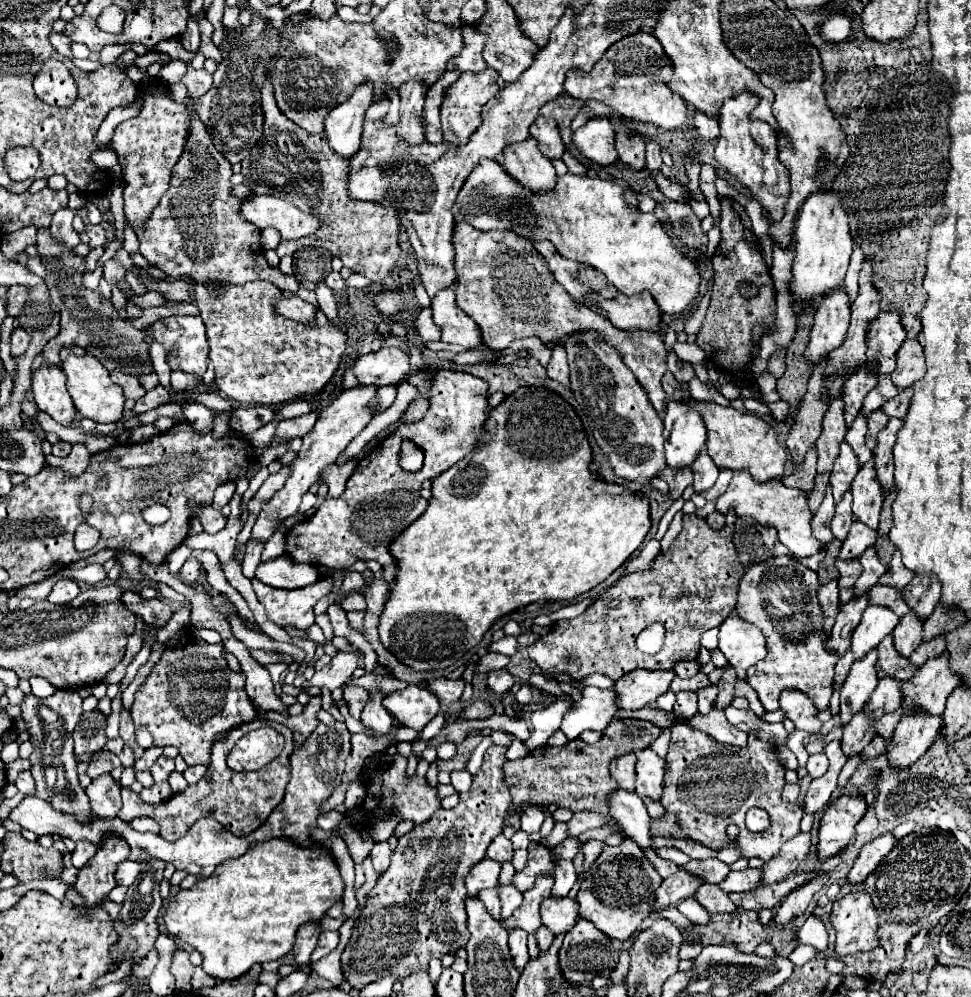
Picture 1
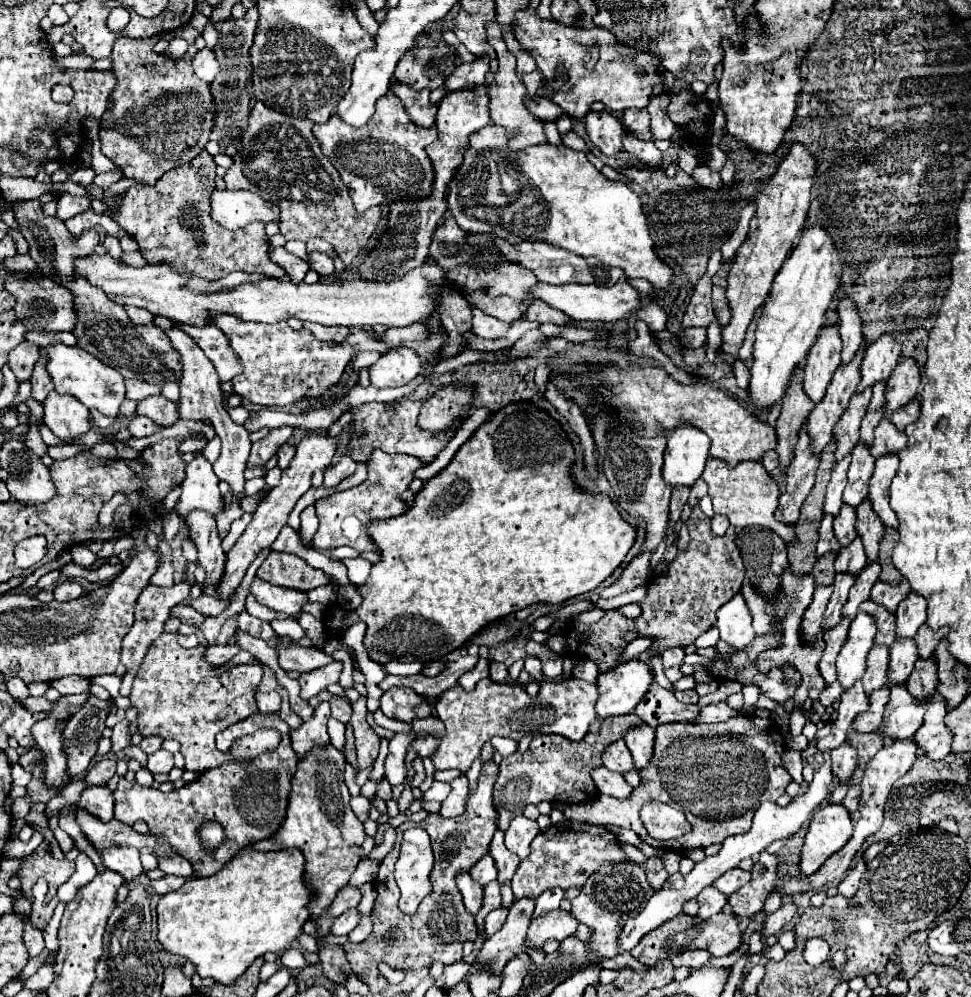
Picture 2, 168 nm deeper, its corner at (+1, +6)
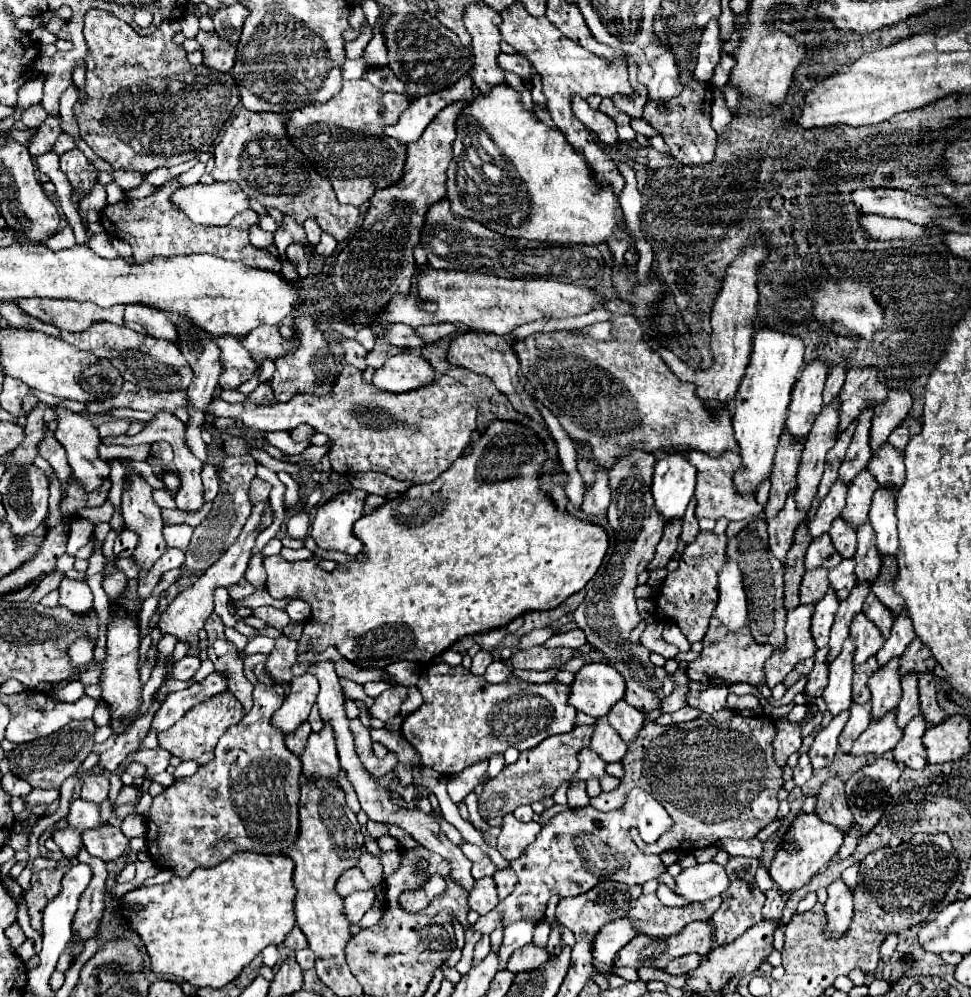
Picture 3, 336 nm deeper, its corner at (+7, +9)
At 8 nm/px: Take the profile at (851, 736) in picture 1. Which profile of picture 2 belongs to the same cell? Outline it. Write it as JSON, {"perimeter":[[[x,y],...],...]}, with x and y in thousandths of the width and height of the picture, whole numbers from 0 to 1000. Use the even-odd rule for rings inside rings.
{"perimeter":[[[868,744],[868,748],[856,754],[856,762],[858,762],[856,772],[864,786],[872,786],[883,770],[883,752],[874,744]]]}

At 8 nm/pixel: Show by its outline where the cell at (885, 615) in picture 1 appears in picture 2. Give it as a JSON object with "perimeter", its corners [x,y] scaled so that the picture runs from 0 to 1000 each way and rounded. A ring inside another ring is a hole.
{"perimeter":[[[885,614],[883,620],[876,624],[872,644],[862,660],[862,682],[868,692],[876,690],[883,682],[887,682],[891,672],[891,660],[901,646],[901,634],[901,622],[895,616]]]}

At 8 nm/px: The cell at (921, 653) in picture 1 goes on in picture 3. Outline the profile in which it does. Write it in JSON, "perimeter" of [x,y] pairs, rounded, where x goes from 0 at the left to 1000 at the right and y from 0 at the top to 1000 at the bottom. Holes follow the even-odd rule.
{"perimeter":[[[942,673],[932,675],[932,679],[928,681],[928,689],[930,689],[930,699],[924,707],[924,727],[932,729],[942,717],[949,715],[946,693],[944,693],[944,675]]]}

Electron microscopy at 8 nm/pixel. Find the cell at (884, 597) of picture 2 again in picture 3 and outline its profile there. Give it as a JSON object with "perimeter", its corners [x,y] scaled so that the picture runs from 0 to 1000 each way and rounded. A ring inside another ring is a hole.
{"perimeter":[[[899,595],[893,597],[891,607],[889,607],[889,613],[891,613],[891,617],[895,617],[895,621],[899,621],[899,623],[903,625],[905,633],[907,633],[907,635],[911,637],[911,641],[913,641],[916,635],[918,635],[918,627],[920,627],[922,617],[918,617],[918,613],[916,613]]]}

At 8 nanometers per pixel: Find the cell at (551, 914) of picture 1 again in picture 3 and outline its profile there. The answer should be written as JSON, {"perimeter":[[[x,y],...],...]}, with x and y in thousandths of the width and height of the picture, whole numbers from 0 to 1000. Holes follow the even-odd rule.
{"perimeter":[[[543,946],[541,950],[532,952],[522,966],[522,972],[528,976],[535,974],[547,974],[557,968],[561,968],[565,962],[565,952],[563,950],[553,950],[551,946]]]}

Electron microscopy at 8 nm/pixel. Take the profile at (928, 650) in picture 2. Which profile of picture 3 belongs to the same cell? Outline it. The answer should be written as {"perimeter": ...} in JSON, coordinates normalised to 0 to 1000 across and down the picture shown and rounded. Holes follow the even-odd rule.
{"perimeter":[[[942,639],[938,643],[938,647],[934,649],[934,653],[928,657],[928,663],[926,663],[928,677],[936,675],[936,673],[944,673],[944,675],[953,673],[955,671],[955,667],[953,667],[955,661],[959,661],[959,653],[955,651],[955,647],[946,639]]]}

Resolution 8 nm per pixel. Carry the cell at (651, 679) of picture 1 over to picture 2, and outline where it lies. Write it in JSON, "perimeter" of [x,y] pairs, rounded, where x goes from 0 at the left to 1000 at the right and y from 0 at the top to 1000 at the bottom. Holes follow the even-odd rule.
{"perimeter":[[[650,662],[617,676],[617,700],[613,704],[613,714],[617,720],[650,716],[658,706],[658,700],[664,698],[670,684],[670,670],[660,662]]]}

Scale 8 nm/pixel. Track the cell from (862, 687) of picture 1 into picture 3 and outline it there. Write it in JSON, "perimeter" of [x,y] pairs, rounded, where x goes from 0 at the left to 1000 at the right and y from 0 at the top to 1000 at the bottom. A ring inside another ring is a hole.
{"perimeter":[[[866,713],[864,717],[860,717],[854,723],[854,727],[848,733],[843,733],[839,737],[839,743],[837,743],[835,751],[833,751],[833,761],[835,761],[837,771],[852,769],[858,763],[858,757],[864,751],[862,739],[866,737],[872,721],[874,721],[874,713]]]}

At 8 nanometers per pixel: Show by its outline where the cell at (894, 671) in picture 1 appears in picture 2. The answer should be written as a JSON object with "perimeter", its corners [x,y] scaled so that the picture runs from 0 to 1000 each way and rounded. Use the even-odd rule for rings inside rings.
{"perimeter":[[[899,648],[893,658],[893,672],[887,680],[893,698],[913,686],[913,668],[916,668],[916,650],[913,648]]]}

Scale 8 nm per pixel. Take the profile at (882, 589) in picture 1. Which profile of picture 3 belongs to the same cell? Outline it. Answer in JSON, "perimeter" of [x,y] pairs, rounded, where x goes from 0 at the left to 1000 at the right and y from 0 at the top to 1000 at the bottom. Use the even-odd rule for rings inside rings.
{"perimeter":[[[883,615],[876,625],[876,637],[881,639],[881,665],[891,665],[897,657],[901,657],[909,645],[911,639],[903,631],[903,627],[891,619],[891,615]]]}

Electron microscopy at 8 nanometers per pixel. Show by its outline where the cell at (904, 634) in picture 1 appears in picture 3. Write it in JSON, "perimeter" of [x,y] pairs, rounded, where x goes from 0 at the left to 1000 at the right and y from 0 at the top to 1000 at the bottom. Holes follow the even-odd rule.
{"perimeter":[[[920,659],[920,663],[901,673],[901,677],[895,681],[895,691],[897,691],[899,723],[924,709],[930,695],[926,677],[926,659]]]}

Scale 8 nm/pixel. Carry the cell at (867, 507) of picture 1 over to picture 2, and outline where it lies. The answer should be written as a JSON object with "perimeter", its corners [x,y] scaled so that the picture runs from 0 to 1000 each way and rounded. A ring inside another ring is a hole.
{"perimeter":[[[891,502],[883,510],[883,536],[889,542],[895,564],[901,564],[905,560],[905,544],[909,540],[909,534],[911,534],[911,528],[907,520],[899,514],[897,504]]]}

